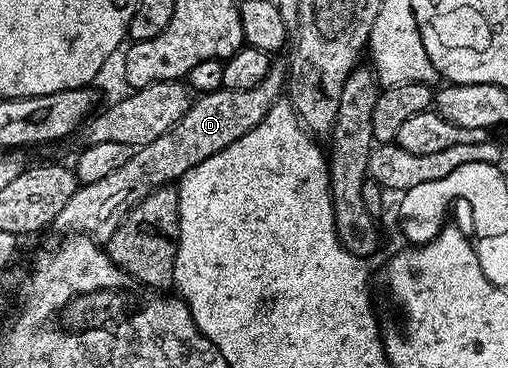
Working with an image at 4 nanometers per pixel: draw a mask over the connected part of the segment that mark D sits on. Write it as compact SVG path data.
M275 63L265 79L257 83L257 87L245 87L245 91L222 88L196 96L189 111L185 111L179 122L165 131L165 135L153 139L153 143L138 146L130 159L117 167L117 171L105 175L105 179L80 185L73 199L61 207L61 215L57 215L54 228L67 229L63 231L86 235L93 241L106 243L130 209L145 199L145 195L160 185L178 182L194 165L209 159L209 155L217 155L217 151L225 151L229 143L237 143L241 135L253 131L253 127L257 127L257 123L261 123L261 119L269 113L269 107L273 107L284 96L288 76L288 70Z

